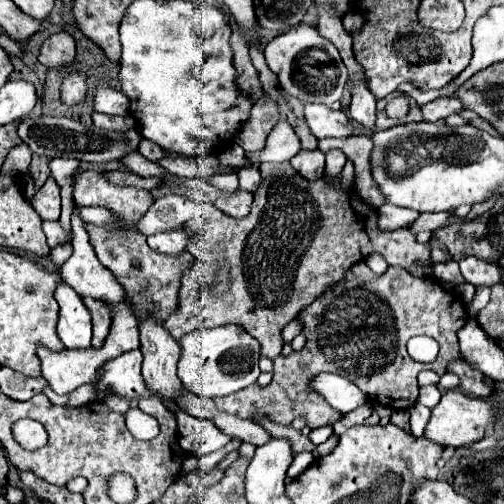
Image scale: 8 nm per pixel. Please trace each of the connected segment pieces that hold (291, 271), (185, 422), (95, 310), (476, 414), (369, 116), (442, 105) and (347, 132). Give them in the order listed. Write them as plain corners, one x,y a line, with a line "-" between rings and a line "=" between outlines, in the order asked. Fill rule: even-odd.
275,164
263,168
263,178
265,180
255,194
249,216
232,218
213,204
201,204
201,212
183,226
199,234
199,242
191,244
189,248
199,264
195,266
195,270
189,270
187,276
181,278
179,308
169,316
169,320
163,322
163,326
175,340
197,328
217,328
223,324
237,324
259,340
263,356
277,358
283,348
283,336
281,336
283,326
289,324
293,318
297,318
299,312
307,308
315,298
319,298
327,286
339,282
353,264
365,260
367,256
379,252
391,266
409,268
411,272
415,272
415,276
433,276
431,266
427,268
415,266
415,260
429,260
429,246
419,244
407,228
393,232
379,232
377,212
369,208
355,192
343,192
339,188
339,178
333,184
327,184
325,178
309,182
299,174
295,174
291,164
-
225,262
231,266
229,292
223,298
207,296
203,300
197,300
201,284
213,280
215,270
219,268
219,264
=
175,412
179,422
179,446
189,454
209,454
225,446
231,438
221,434
213,422
195,418
187,412
=
83,298
83,302
89,308
92,318
91,346
101,348
105,338
107,338
107,334
109,334
109,328
111,328
111,308
109,308
107,302
95,300
95,298
=
449,390
441,396
439,404
431,410
431,418
425,426
423,436
441,446
461,448
461,446
481,440
485,436
487,426
493,426
493,406
489,402
471,398
471,396
463,394
461,390
=
357,82
353,88
349,116
359,124
363,124
365,128
375,130
375,96
369,92
369,86
363,82
=
437,98
437,100
421,106
421,110
423,110
425,120
437,122
437,120
443,120
443,118
447,118
451,114
457,114
457,112
465,110
465,108
463,108
459,98
=
305,104
305,118
317,138
347,138
353,134
353,124
343,110
331,110
321,104

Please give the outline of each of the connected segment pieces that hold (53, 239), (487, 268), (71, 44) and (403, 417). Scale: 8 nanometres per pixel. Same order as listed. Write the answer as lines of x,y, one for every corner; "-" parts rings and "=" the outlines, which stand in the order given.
59,222
43,224
43,232
45,232
45,236
47,236
47,244
49,244
49,248
55,248
57,244
61,244
61,242
67,240
67,234
65,234
65,230
61,228
=
467,256
459,262
459,266
461,266
461,274
465,276
465,280
473,286
495,286
501,282
499,268
485,260
=
65,30
51,34
41,48
39,62
47,68
59,68
63,64
71,64
75,60
75,40
=
393,410
391,422
395,426
399,426
399,428
405,428
405,432
411,434
411,428
409,428
409,410

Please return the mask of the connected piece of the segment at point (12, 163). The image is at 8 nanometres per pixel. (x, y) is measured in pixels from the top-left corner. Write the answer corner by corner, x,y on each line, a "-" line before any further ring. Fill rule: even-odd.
19,144
17,148
13,148
13,152
9,152
7,162
5,162
5,172
15,170
19,174
25,174
29,164
31,164
31,152
23,144

